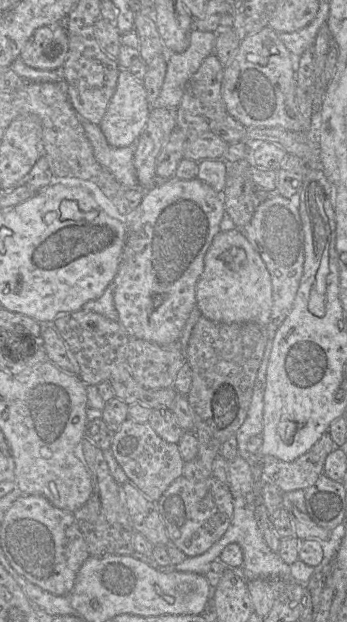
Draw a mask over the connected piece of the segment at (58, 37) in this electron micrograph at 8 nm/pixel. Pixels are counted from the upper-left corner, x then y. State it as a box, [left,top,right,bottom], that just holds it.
[20,23,68,70]

